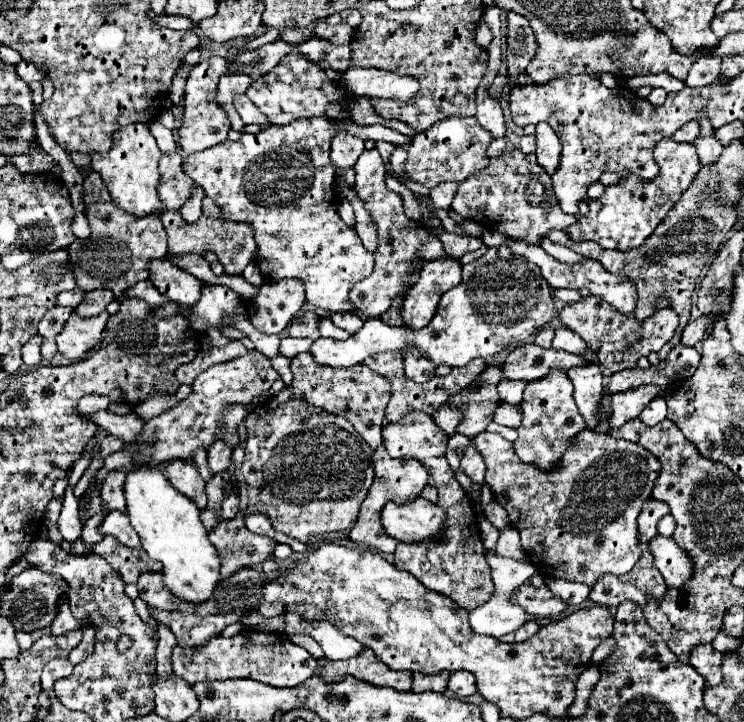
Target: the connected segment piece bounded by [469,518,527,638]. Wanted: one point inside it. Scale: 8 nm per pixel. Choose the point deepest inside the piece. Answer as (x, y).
(497, 616)

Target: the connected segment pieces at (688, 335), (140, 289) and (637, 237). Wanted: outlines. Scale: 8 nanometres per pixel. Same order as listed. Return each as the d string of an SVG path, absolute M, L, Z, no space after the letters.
M701 316L701 318L693 320L693 322L689 322L689 324L685 326L683 334L681 334L681 344L683 344L683 346L695 346L697 342L701 342L703 336L705 336L705 332L707 332L707 328L709 328L713 322L715 322L715 320L707 318L707 316Z
M149 280L137 282L135 288L131 288L129 292L125 292L123 298L115 298L115 300L117 300L117 302L123 302L123 300L127 300L127 298L139 298L139 300L145 300L145 302L151 304L151 306L161 306L163 302L167 302L167 298L161 296L161 294L153 288L153 284L151 284Z
M663 138L653 150L654 159L659 164L659 176L649 180L649 186L655 188L655 194L639 194L639 196L625 196L617 194L617 184L607 186L603 196L597 200L589 200L589 214L579 218L573 226L565 228L571 240L595 240L603 248L615 250L631 250L639 248L645 238L657 228L657 224L667 216L679 196L687 190L693 176L700 168L693 143L678 143L671 138Z

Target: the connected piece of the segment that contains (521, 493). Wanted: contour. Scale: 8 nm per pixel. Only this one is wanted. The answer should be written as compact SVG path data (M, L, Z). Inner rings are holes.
M585 428L579 436L571 438L559 464L555 464L551 472L543 472L541 468L535 468L535 464L523 464L519 456L515 456L513 444L499 434L481 432L473 442L487 464L485 482L491 486L495 500L509 512L509 522L519 530L521 544L541 576L547 574L547 578L555 576L593 586L605 574L623 576L633 570L641 558L637 546L637 516L641 504L651 498L653 482L661 470L661 464L649 450Z

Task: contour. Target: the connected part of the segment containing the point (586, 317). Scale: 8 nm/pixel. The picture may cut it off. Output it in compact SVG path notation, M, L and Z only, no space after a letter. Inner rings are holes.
M587 296L579 302L567 304L561 310L559 320L569 330L577 332L587 342L587 346L597 354L599 364L603 364L611 372L625 370L625 368L635 368L637 360L641 356L649 356L649 352L659 352L661 346L673 338L675 328L677 328L677 316L671 308L657 310L655 316L651 316L643 324L639 324L633 314L625 316L597 296Z

